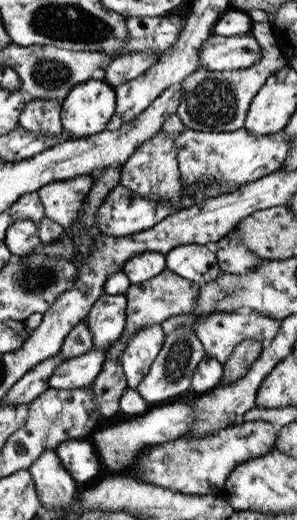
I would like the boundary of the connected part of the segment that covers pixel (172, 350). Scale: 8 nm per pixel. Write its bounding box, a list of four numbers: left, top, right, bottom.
[138,327,205,406]

